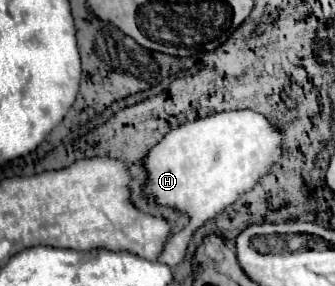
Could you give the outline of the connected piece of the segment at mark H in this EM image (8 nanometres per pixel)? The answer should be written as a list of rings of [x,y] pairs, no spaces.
[[[227,111],[215,113],[205,119],[197,119],[171,129],[147,155],[143,161],[147,181],[143,187],[147,203],[171,207],[187,215],[193,229],[201,227],[207,219],[215,217],[227,205],[231,205],[239,195],[249,191],[259,177],[263,177],[275,161],[281,157],[281,133],[273,129],[265,115],[255,111]]]

